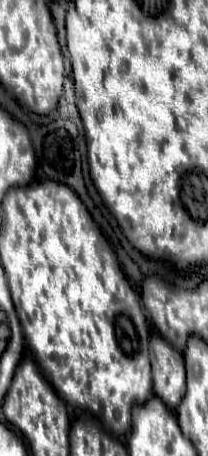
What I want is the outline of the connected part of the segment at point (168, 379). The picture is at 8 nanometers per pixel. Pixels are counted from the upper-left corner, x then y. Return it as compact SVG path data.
M160 335L150 339L150 363L154 395L164 401L168 409L176 409L186 391L184 357L180 351L170 347Z

